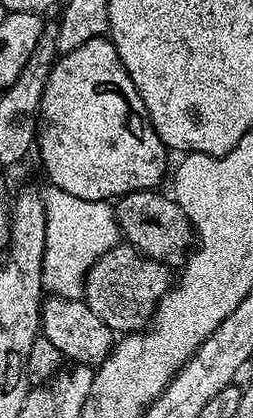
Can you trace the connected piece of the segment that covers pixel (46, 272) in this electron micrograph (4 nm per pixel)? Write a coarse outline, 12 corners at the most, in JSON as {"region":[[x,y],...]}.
{"region":[[49,185],[40,261],[49,295],[76,300],[121,241],[108,202]]}

